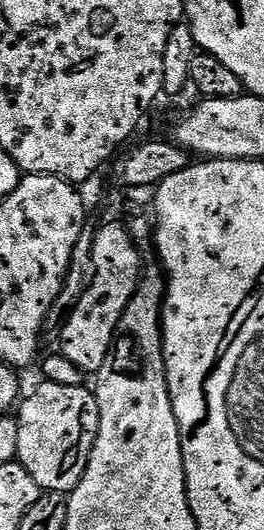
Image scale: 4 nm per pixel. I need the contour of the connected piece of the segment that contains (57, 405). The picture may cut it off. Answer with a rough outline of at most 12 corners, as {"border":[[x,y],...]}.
{"border":[[49,382],[16,408],[17,463],[69,494],[100,426],[86,386]]}

